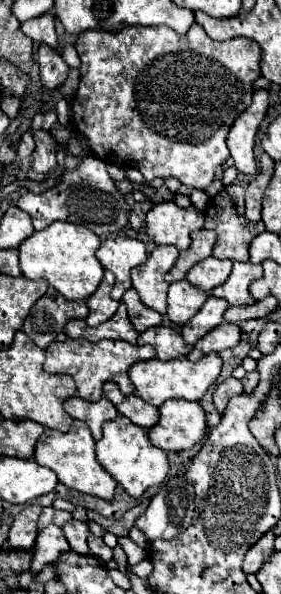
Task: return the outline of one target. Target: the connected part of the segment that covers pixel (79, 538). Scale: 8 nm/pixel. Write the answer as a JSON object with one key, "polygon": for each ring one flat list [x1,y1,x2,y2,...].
{"polygon":[[71,519,69,523,63,525,63,533,65,533,65,537,67,537,67,541,75,553,81,553,81,555,89,553,89,547,87,547,89,527,83,521]]}

